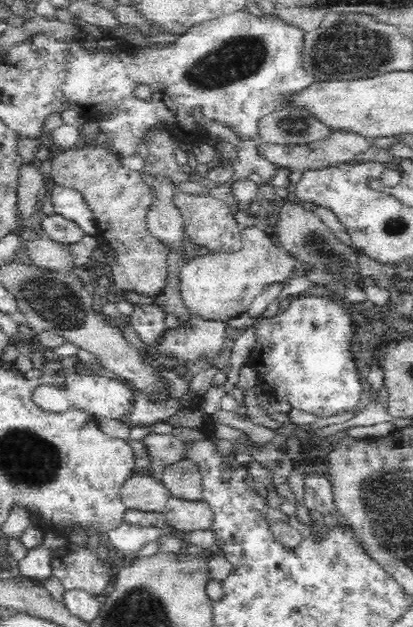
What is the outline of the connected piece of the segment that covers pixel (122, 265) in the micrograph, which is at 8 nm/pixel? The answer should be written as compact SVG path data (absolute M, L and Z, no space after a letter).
M87 144L83 148L61 150L61 154L50 158L46 171L52 184L75 188L84 197L92 210L97 234L117 250L117 258L111 262L112 286L157 298L167 286L168 251L146 228L147 214L155 203L156 193L153 186L141 179L139 171L125 168L121 158L105 146Z

